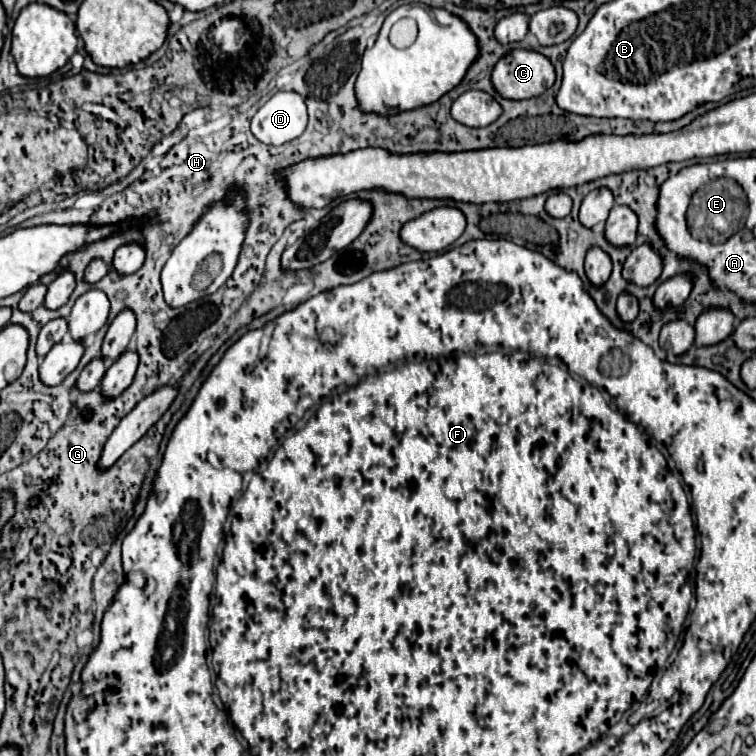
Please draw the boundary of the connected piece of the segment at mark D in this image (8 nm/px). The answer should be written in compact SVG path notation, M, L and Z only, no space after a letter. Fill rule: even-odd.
M276 92L252 118L252 134L272 146L282 146L306 130L306 104L298 92Z

